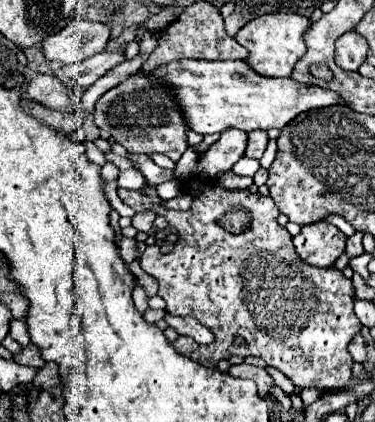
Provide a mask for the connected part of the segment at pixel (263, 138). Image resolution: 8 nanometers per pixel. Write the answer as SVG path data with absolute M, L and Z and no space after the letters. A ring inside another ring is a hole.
M250 131L248 133L248 145L246 145L246 157L260 159L264 149L268 145L268 135L266 131Z

